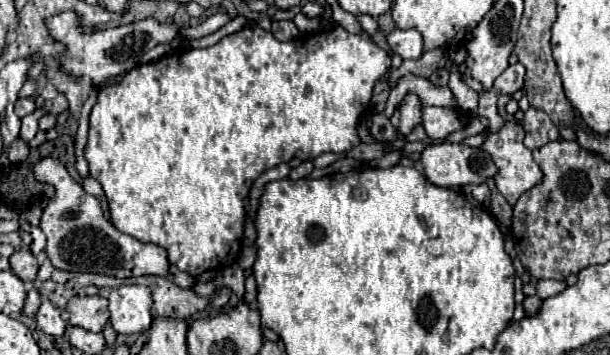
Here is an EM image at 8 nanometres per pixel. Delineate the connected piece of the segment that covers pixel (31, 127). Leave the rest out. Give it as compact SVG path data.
M37 109L37 111L33 111L31 115L27 115L23 119L23 127L21 127L21 139L23 141L31 141L37 135L37 121L43 113L45 113L43 109Z

